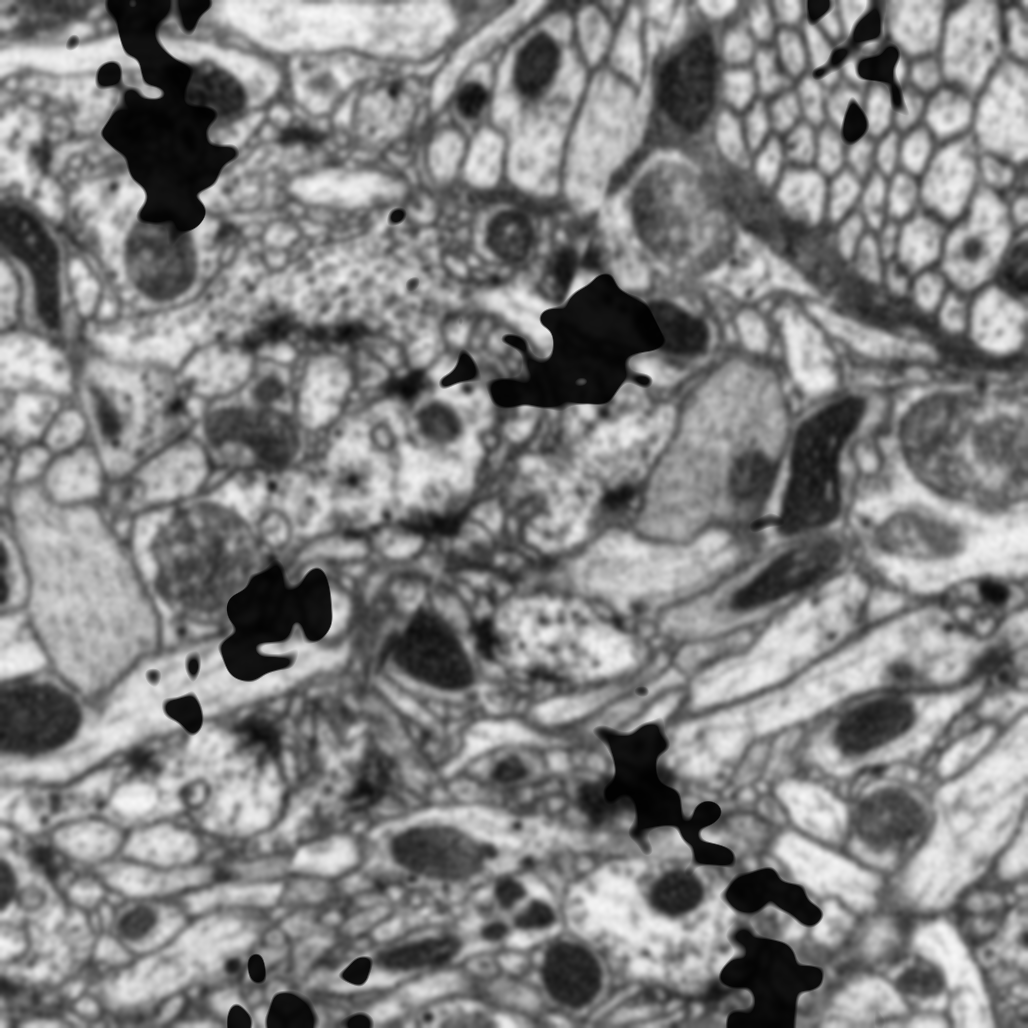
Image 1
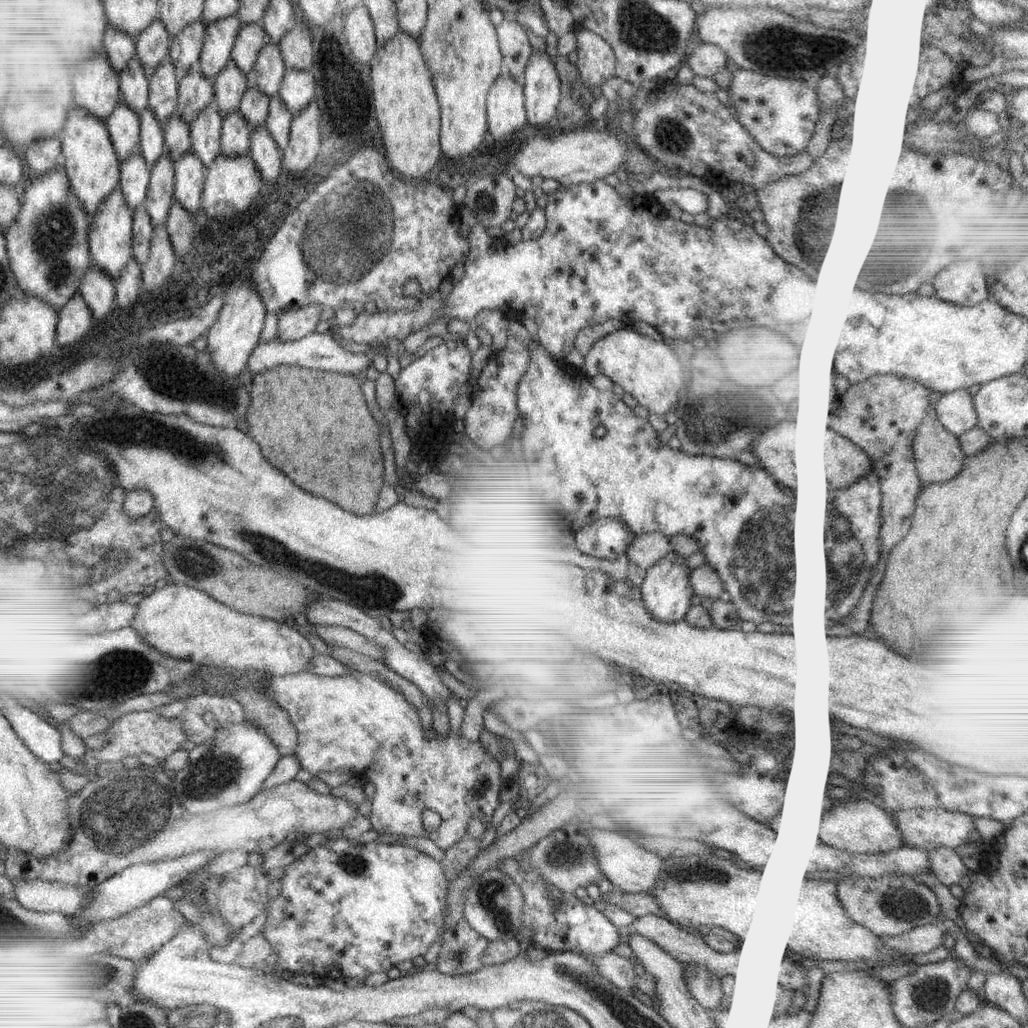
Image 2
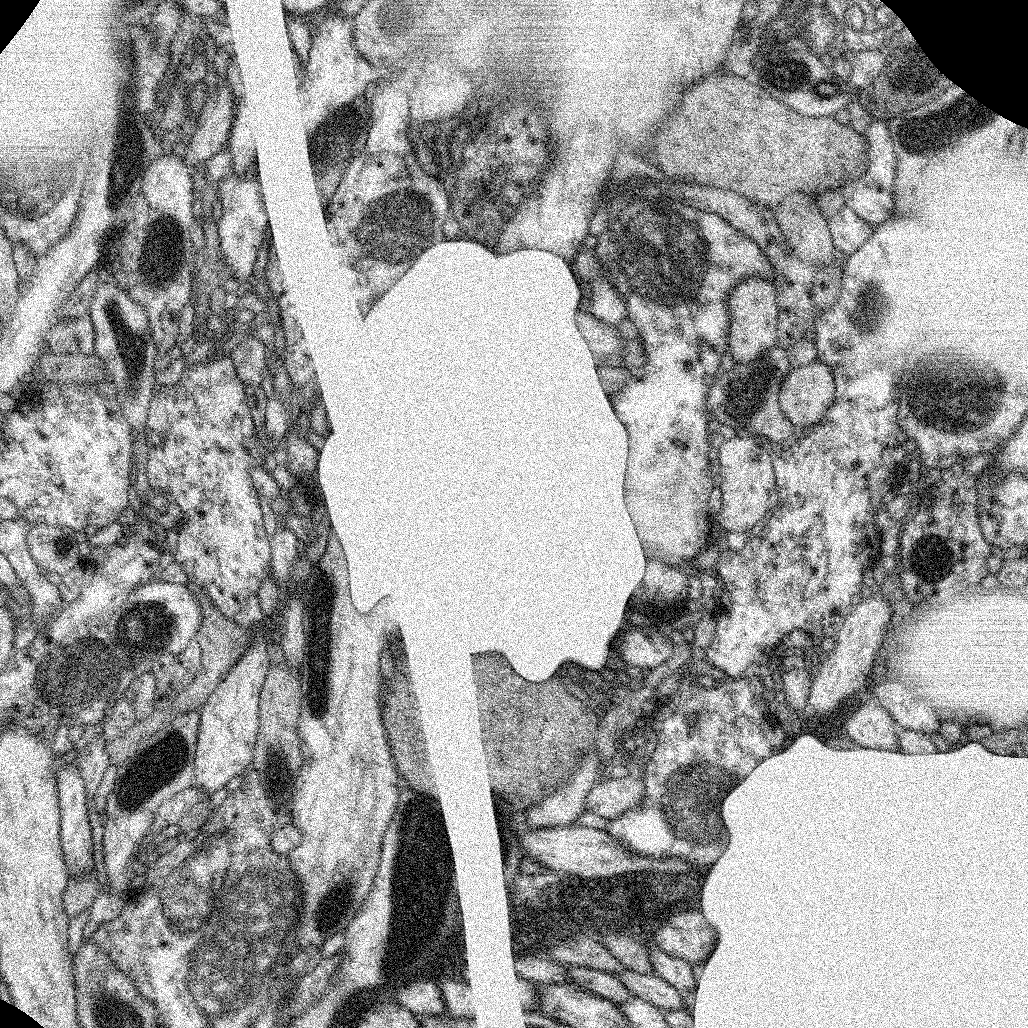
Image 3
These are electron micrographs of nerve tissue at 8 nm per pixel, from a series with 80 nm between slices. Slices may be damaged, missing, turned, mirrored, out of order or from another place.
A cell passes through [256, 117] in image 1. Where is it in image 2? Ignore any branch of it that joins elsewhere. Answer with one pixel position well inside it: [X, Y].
[776, 110]

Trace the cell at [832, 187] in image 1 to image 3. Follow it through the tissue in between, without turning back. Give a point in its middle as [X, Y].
[680, 974]

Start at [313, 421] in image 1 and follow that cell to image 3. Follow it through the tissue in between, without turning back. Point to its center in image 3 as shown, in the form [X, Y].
[748, 480]

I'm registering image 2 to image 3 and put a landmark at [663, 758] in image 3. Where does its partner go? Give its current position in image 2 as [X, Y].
[362, 297]

